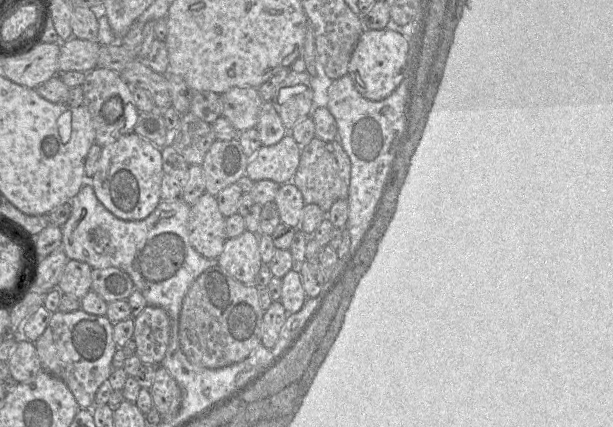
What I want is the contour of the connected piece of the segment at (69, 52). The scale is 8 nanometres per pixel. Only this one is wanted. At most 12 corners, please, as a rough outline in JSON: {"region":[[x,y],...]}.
{"region":[[62,41],[59,73],[90,72],[97,67],[98,41]]}

